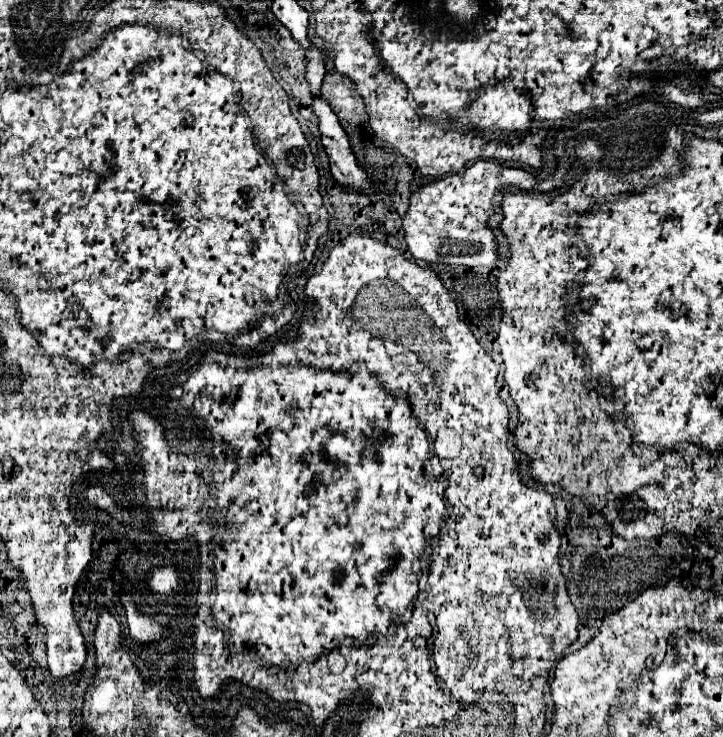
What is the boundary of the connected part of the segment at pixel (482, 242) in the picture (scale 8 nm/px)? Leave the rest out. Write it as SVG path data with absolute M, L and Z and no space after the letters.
M480 160L466 172L446 176L420 188L418 192L412 194L408 214L404 216L408 250L412 252L414 258L424 262L440 262L452 266L462 264L474 268L478 260L480 266L494 268L500 260L500 254L496 236L488 226L490 218L494 216L494 206L490 200L496 194L526 182L534 184L530 174L524 178L522 172L516 168L506 168L496 162Z

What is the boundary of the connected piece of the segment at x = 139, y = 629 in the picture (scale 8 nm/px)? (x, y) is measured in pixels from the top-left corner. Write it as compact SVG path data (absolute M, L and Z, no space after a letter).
M122 596L122 604L126 608L126 616L128 616L128 626L130 626L130 636L140 640L140 642L148 642L148 640L154 640L154 636L158 638L162 634L162 626L156 624L154 620L146 618L146 616L140 616L132 604L130 598Z

